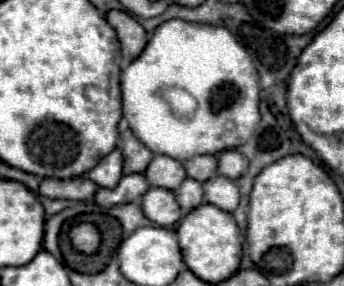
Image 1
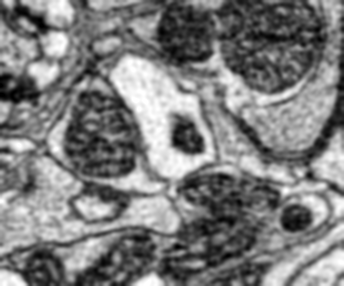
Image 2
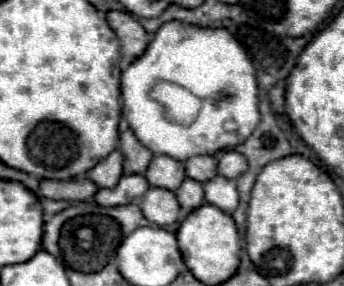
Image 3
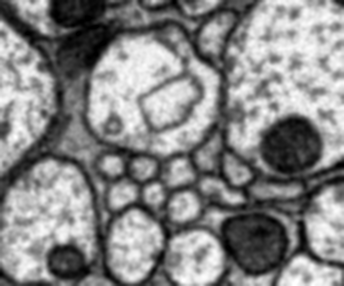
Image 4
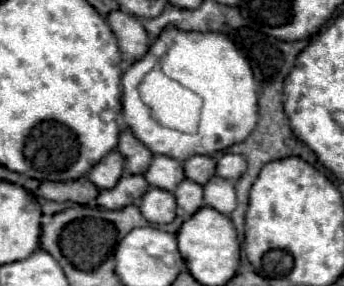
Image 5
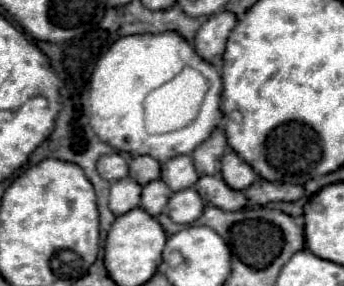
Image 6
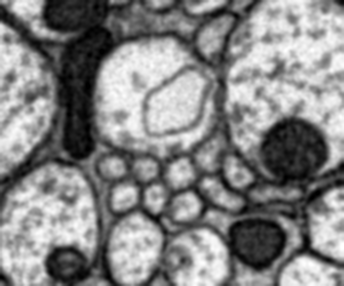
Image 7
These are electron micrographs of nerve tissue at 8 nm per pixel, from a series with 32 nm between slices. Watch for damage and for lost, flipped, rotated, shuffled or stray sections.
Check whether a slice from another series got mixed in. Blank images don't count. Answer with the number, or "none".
2

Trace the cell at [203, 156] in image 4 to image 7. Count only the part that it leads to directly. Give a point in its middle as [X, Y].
[207, 158]

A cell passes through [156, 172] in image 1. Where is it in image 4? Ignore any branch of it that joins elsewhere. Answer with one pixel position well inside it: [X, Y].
[180, 172]

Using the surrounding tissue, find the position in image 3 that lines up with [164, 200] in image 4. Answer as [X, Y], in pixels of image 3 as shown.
[179, 200]

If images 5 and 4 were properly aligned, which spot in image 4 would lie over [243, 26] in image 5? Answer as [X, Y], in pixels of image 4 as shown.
[100, 26]

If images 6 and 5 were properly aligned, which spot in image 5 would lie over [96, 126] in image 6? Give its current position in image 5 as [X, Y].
[247, 126]

